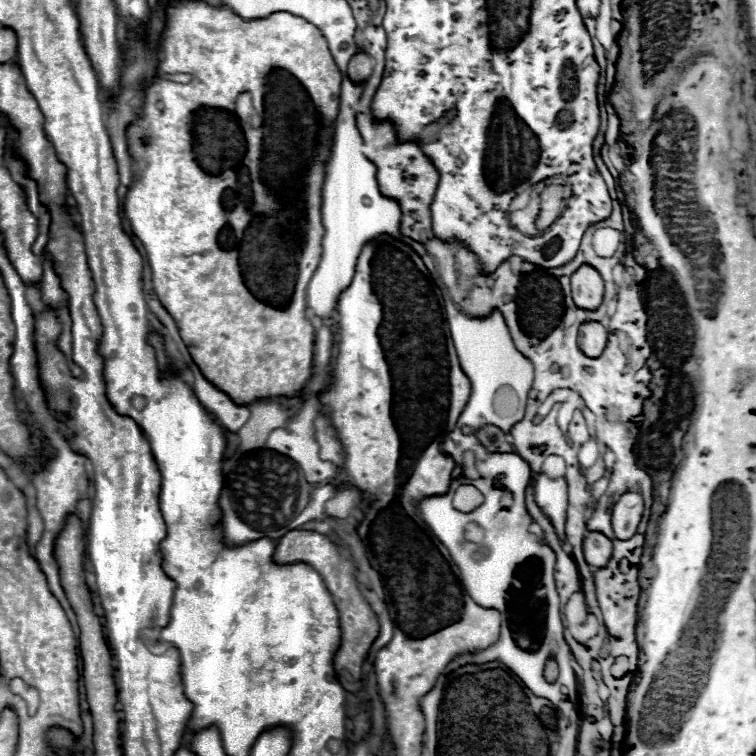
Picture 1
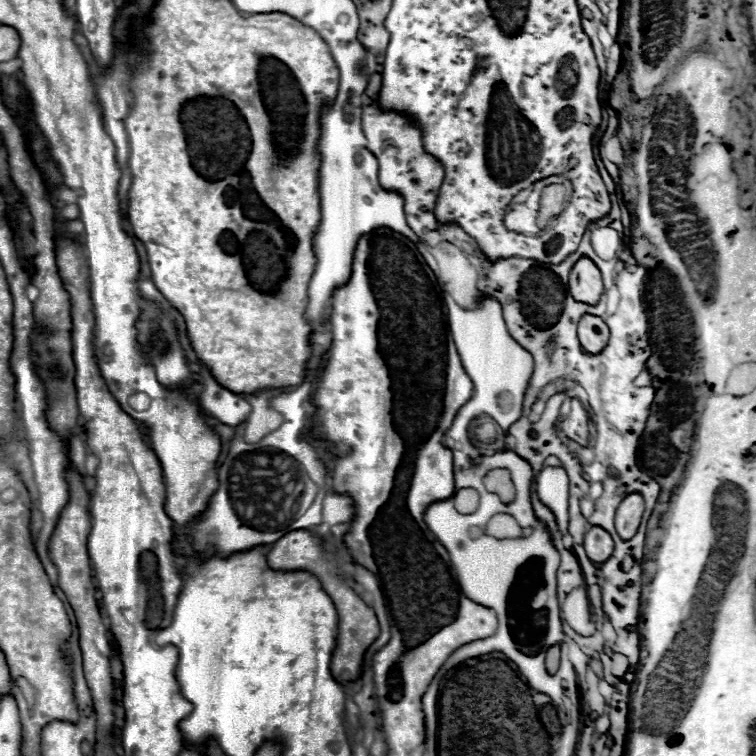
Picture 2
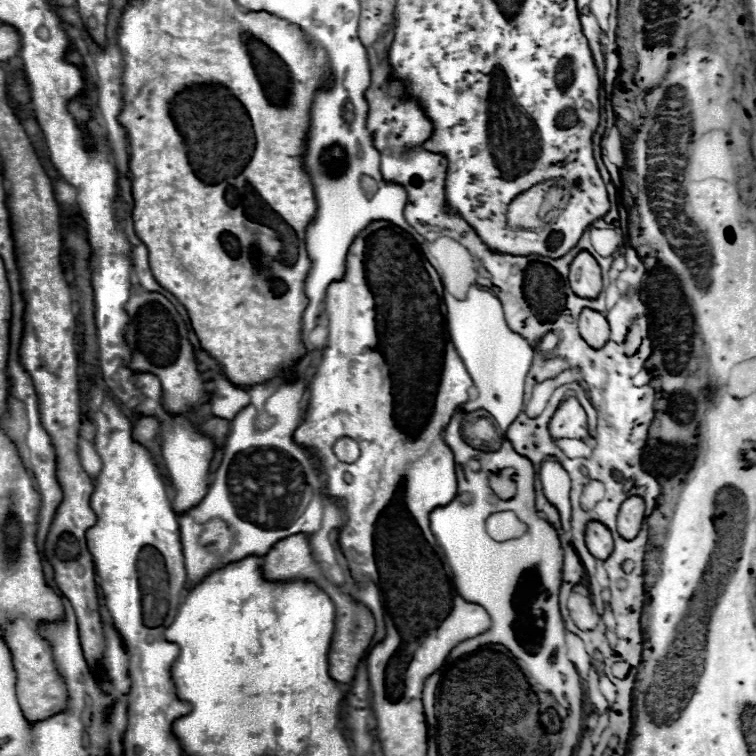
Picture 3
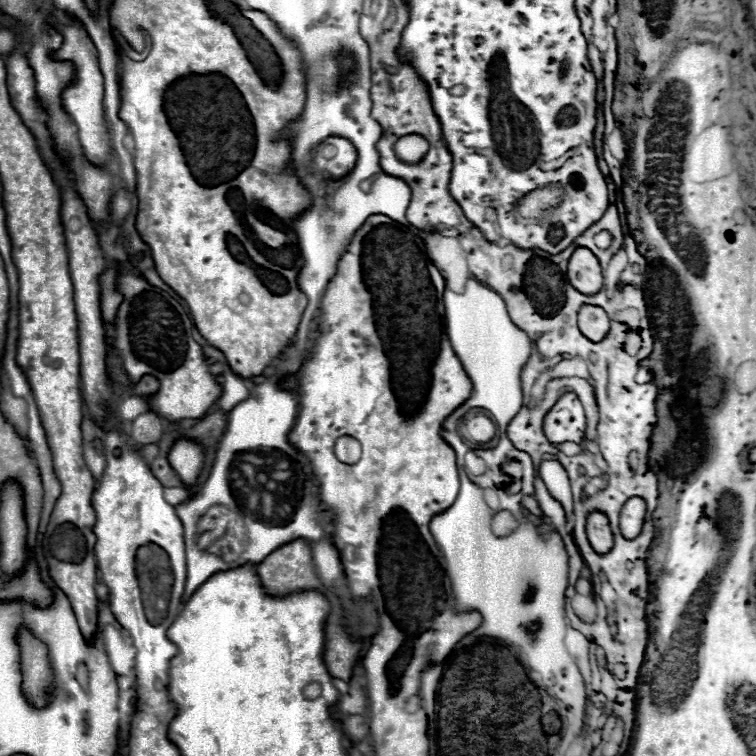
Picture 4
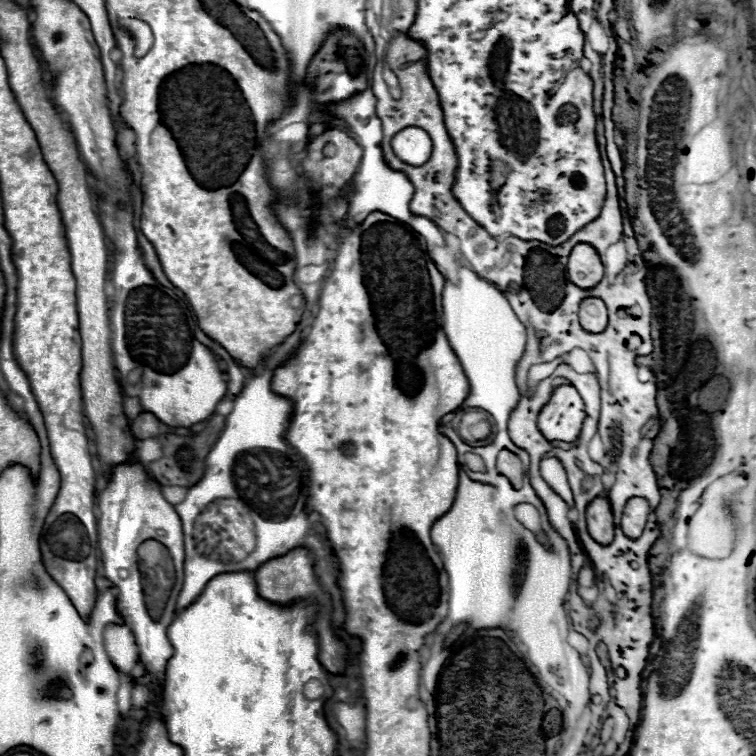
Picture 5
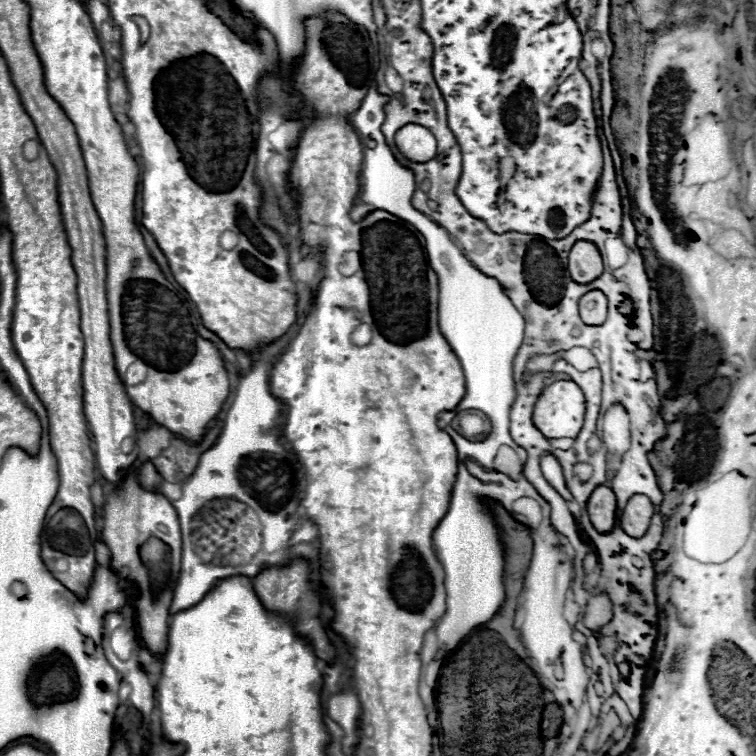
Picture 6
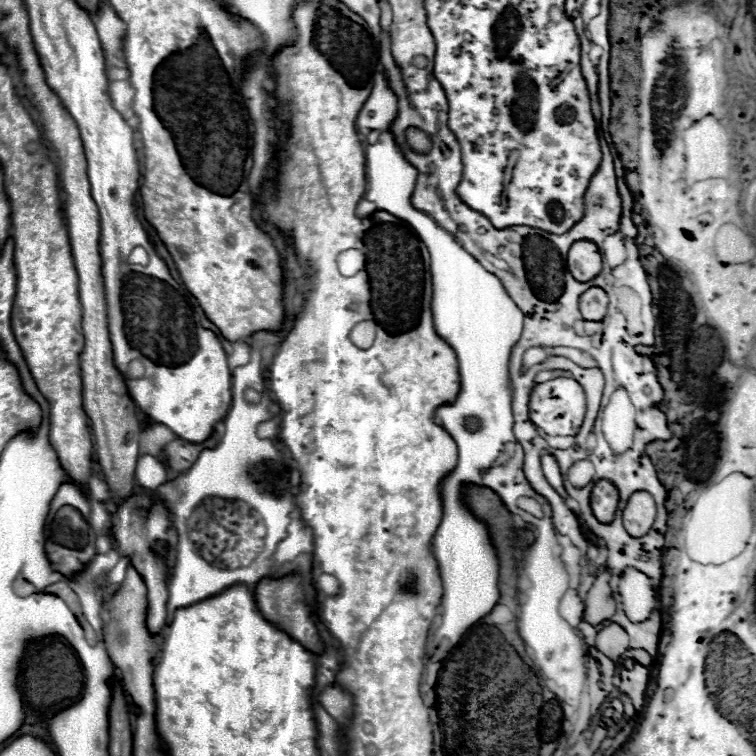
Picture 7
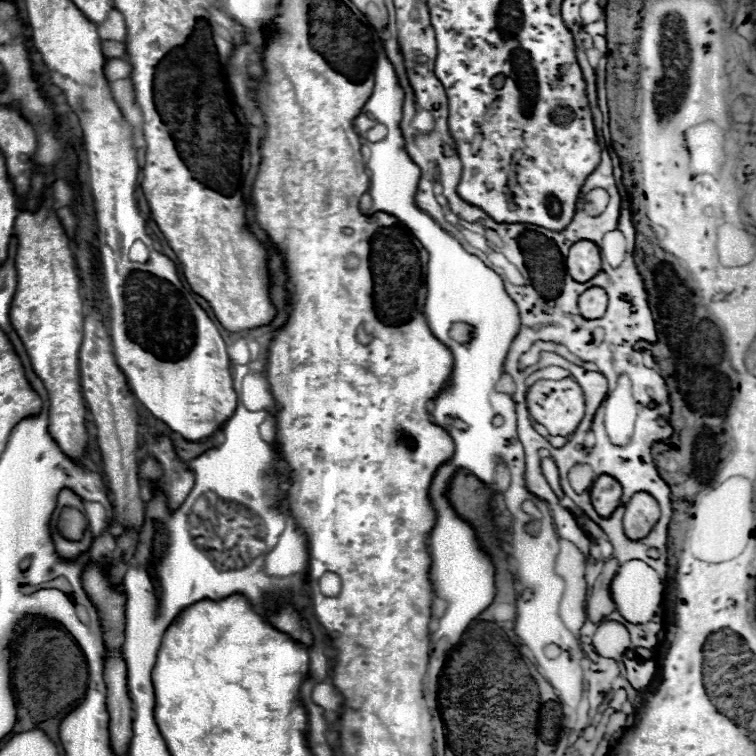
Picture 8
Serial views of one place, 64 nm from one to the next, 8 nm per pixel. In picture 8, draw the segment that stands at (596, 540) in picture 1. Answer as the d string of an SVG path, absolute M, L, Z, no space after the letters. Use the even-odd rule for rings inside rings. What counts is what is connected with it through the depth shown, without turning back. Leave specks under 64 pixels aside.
M600 474L594 480L592 488L590 488L590 498L592 498L594 510L602 518L608 518L620 506L622 486L620 486L620 482L616 478L612 478L608 474Z

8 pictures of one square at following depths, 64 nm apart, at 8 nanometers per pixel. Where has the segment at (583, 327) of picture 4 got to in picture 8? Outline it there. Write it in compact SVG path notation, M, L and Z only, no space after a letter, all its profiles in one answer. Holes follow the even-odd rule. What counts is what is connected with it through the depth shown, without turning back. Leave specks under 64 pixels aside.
M588 288L580 298L578 298L578 308L580 314L588 320L596 320L604 316L608 306L608 296L602 288Z

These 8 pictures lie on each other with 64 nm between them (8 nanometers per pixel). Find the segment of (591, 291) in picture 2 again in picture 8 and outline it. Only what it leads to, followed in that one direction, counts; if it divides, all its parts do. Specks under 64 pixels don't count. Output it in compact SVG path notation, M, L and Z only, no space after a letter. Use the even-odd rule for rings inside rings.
M580 240L572 244L566 256L566 270L576 282L588 282L600 272L600 250L594 242Z

